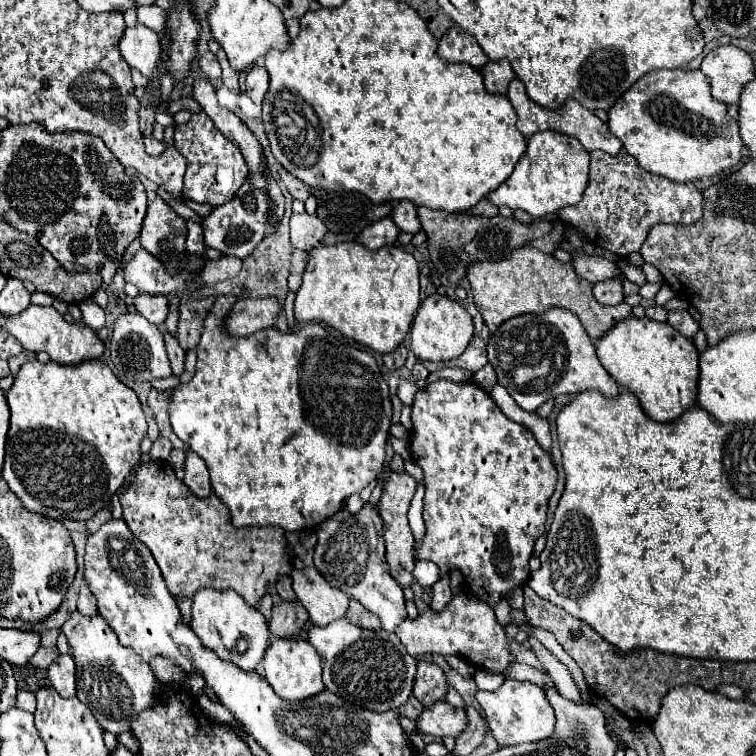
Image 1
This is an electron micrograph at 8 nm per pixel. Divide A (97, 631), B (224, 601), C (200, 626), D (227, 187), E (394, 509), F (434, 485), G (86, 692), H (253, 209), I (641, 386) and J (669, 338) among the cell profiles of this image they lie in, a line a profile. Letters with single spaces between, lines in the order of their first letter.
A G
B C
D
E
F
H
I J

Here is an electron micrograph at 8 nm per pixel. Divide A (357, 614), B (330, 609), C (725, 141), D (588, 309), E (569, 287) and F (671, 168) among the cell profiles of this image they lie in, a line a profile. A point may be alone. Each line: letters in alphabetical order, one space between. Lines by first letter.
A
B
C F
D E

